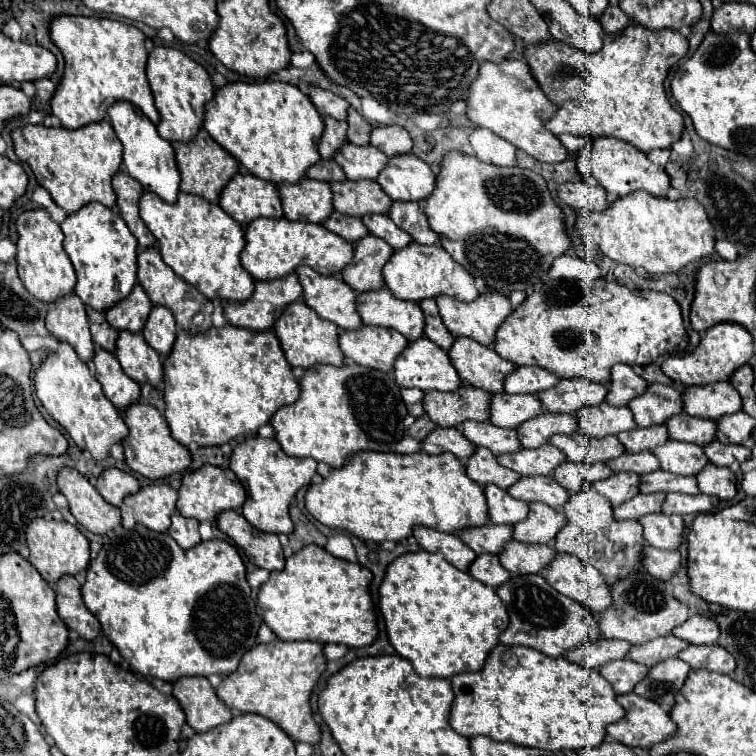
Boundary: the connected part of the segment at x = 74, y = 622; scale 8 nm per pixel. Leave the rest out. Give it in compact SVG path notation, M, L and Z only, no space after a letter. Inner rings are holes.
M64 576L56 584L56 608L64 624L78 632L84 640L94 640L100 634L100 622L86 610L86 604L82 602L80 584L74 576Z

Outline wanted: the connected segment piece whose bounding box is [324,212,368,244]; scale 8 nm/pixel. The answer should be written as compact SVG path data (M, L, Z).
M332 212L330 218L324 222L324 226L326 226L330 232L342 236L344 240L348 240L348 242L352 242L352 244L358 242L360 238L368 236L368 228L364 226L364 222L362 222L360 218L344 216L344 214L338 214L338 212Z

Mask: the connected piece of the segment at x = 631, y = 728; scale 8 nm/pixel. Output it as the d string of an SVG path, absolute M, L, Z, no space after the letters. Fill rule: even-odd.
M634 692L618 696L618 702L628 714L606 728L610 740L622 742L630 748L652 748L676 734L676 724L670 714L656 702L650 702Z

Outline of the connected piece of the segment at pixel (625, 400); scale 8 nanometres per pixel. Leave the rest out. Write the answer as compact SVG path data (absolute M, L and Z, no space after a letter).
M618 364L612 368L612 380L610 380L610 392L606 396L606 402L610 406L628 406L630 398L636 398L638 394L646 392L648 382L638 376L630 366Z

